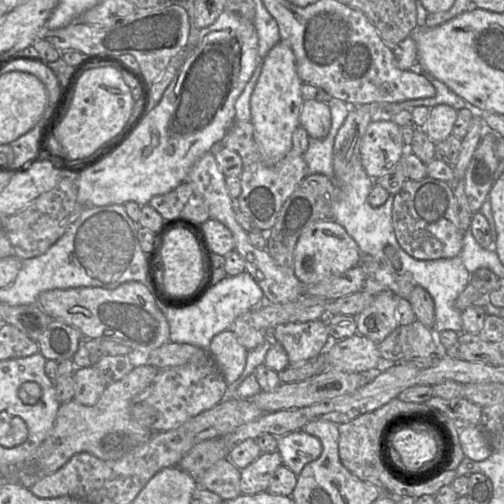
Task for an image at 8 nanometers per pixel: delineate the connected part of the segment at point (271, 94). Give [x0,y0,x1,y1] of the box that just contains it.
[250,41,304,165]

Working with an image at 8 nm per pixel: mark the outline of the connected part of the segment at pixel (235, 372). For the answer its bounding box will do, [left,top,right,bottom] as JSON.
[207,330,248,386]

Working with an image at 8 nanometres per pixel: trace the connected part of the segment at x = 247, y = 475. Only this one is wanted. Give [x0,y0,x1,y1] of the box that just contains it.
[241,451,282,494]

